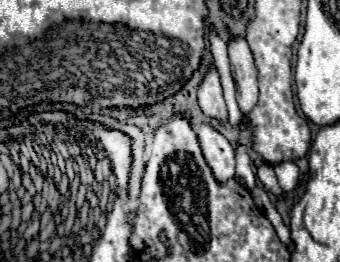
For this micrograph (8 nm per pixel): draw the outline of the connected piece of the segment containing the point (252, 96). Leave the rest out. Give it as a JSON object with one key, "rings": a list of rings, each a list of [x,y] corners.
{"rings":[[[240,36],[228,42],[228,56],[230,56],[230,70],[236,82],[236,102],[244,114],[248,114],[258,102],[258,80],[256,80],[256,66],[248,42]]]}

